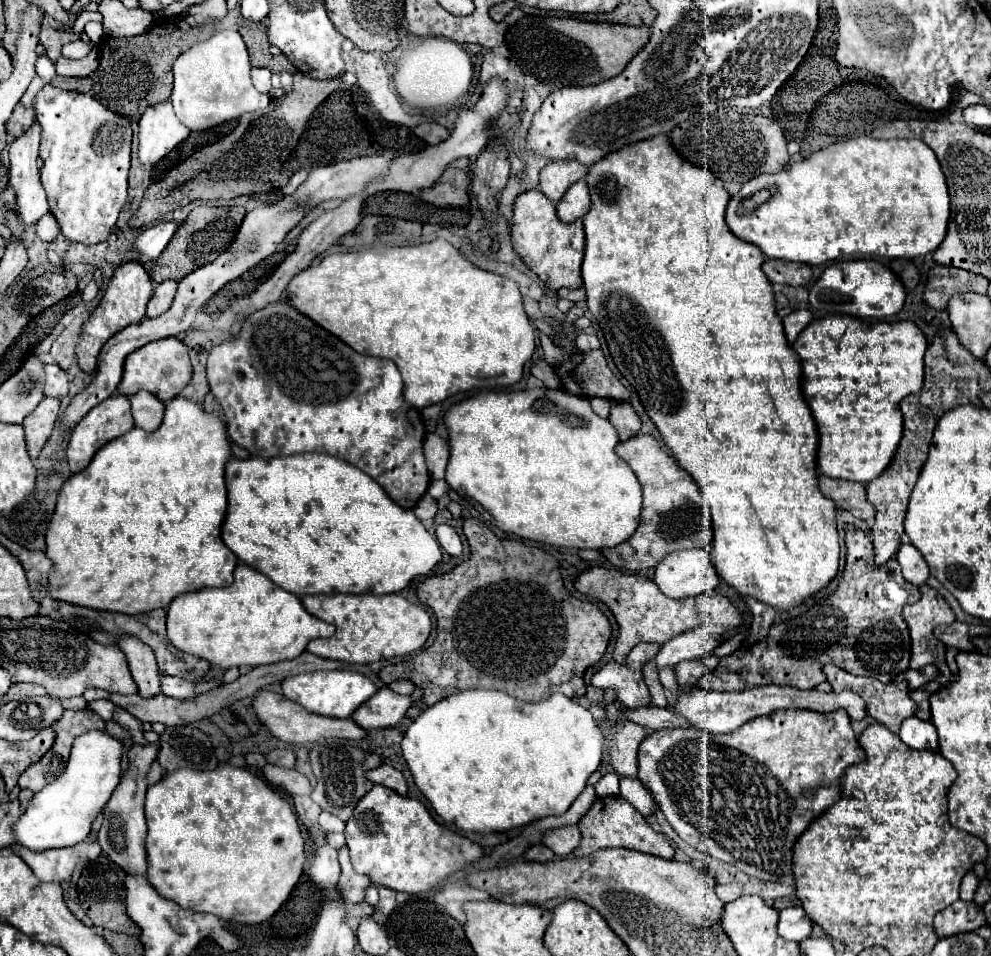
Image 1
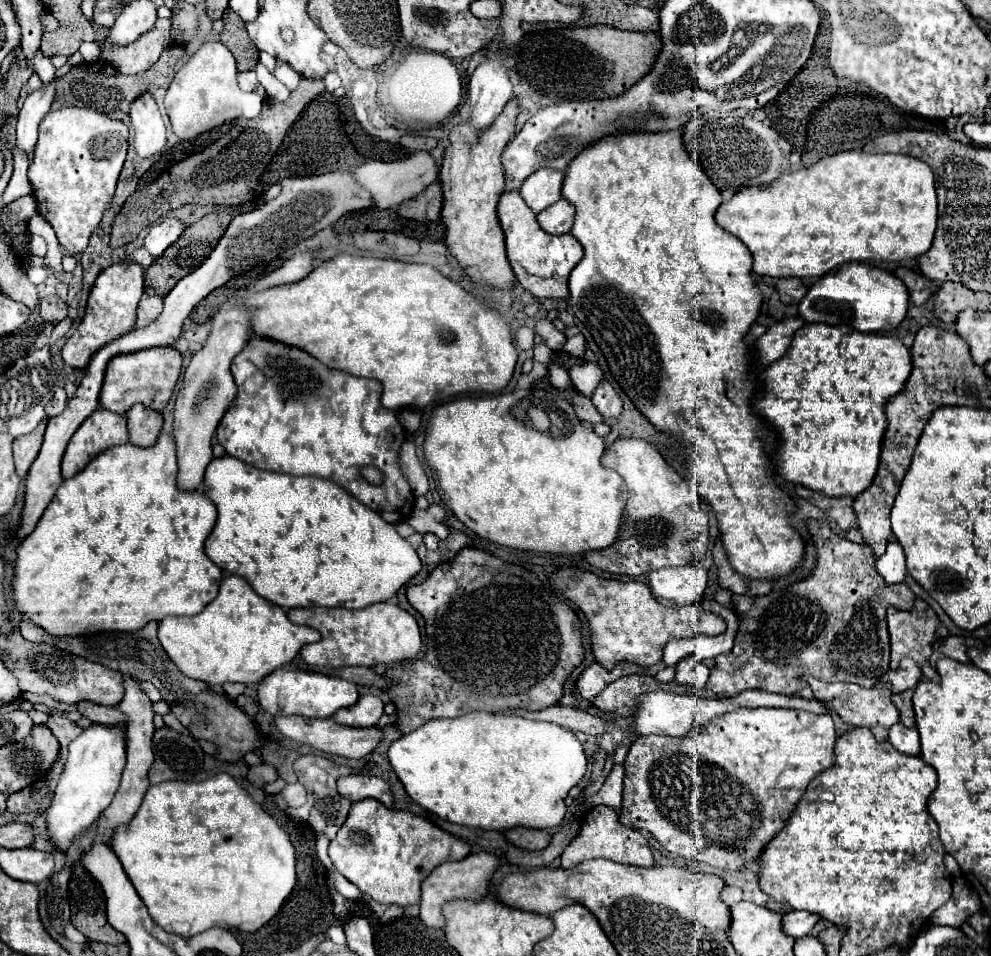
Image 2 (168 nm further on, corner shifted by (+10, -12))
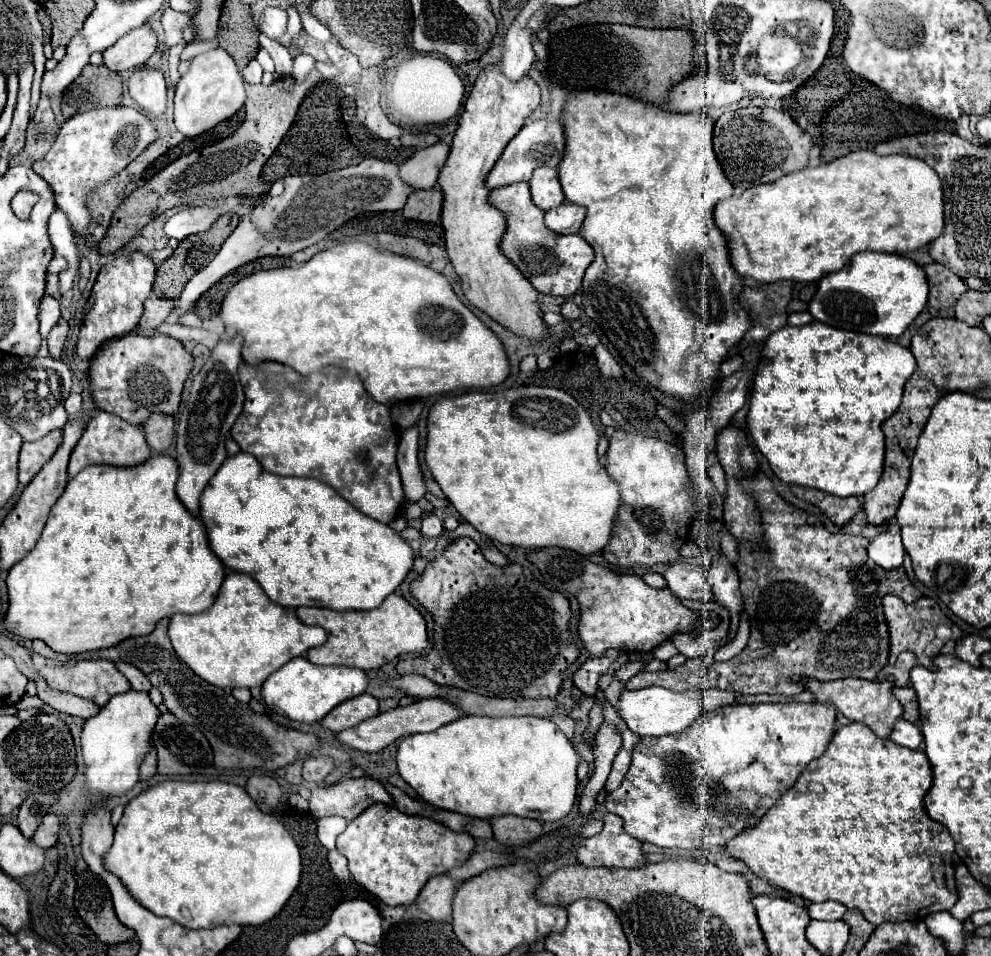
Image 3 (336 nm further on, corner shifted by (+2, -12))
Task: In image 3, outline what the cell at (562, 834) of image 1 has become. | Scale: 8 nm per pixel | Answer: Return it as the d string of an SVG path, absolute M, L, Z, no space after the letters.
M497 816L491 820L493 834L501 844L523 844L543 834L541 824L531 818L519 816Z

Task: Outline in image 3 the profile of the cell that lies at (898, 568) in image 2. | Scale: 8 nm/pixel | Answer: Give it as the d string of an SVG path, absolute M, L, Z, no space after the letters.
M887 528L877 534L867 546L869 558L881 568L899 568L903 564L905 548L901 542L901 534L897 528Z

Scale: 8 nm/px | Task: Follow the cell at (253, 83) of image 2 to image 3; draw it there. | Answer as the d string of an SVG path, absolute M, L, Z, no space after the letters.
M251 60L245 68L243 68L243 78L249 82L249 84L259 84L261 82L261 74L263 74L263 68L257 60Z

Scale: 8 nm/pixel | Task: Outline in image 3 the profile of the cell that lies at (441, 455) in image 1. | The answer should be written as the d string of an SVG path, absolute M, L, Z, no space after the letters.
M411 426L401 432L399 438L399 450L397 450L397 466L401 472L403 488L405 488L405 502L413 504L419 498L425 496L427 488L419 470L419 460L417 460L417 428Z

